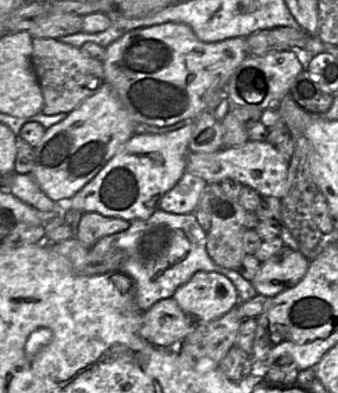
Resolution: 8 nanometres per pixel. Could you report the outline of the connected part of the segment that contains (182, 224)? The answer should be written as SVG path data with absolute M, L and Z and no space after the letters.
M157 209L146 219L132 221L125 231L101 238L91 249L97 255L104 255L110 248L126 252L126 260L118 270L134 281L136 305L142 312L156 302L172 297L178 287L198 271L215 271L228 277L236 287L241 302L257 295L252 282L244 279L239 271L221 267L210 258L206 249L206 231L194 213L173 214Z

